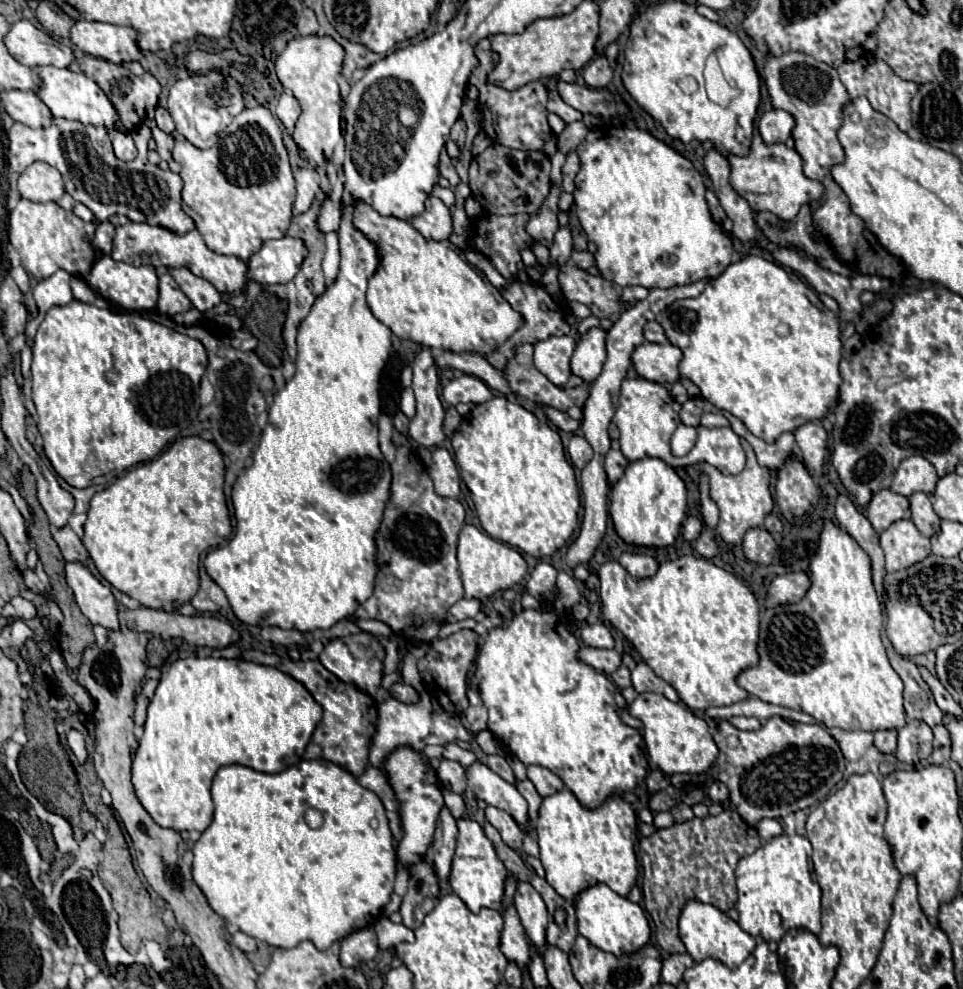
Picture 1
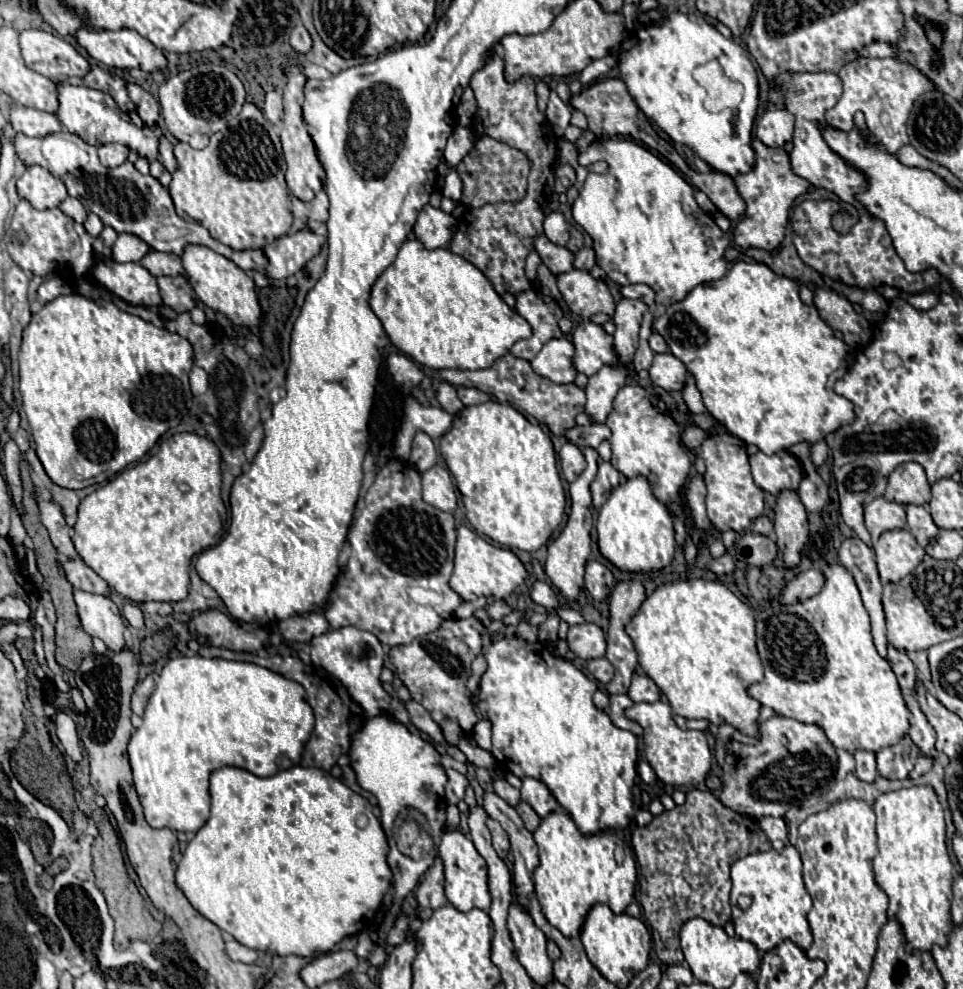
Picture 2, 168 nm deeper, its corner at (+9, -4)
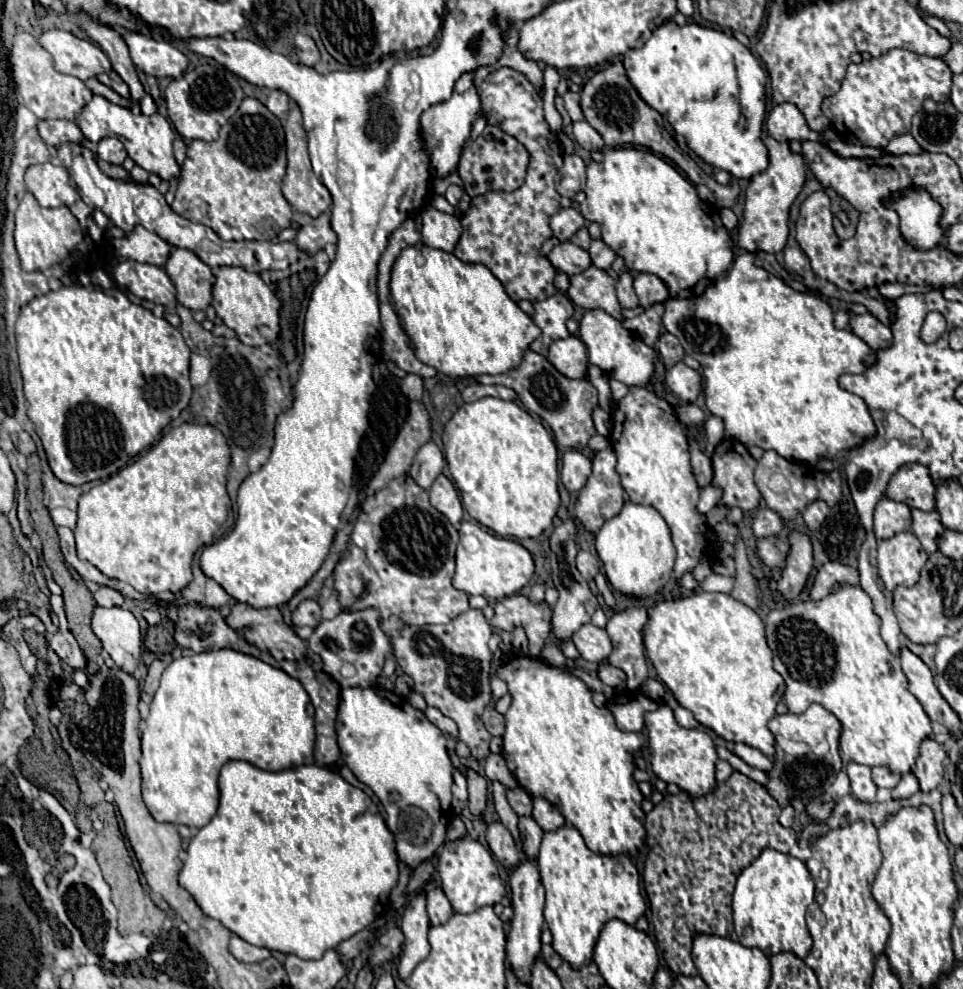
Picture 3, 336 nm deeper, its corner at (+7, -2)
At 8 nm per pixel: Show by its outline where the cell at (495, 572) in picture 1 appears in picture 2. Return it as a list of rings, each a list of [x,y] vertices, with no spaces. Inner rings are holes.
[[[458,527],[458,541],[456,541],[456,555],[454,555],[454,571],[450,577],[450,587],[464,599],[470,601],[480,595],[486,597],[508,597],[522,581],[526,579],[526,569],[520,559],[510,551],[496,547],[484,541],[476,531],[468,527]]]

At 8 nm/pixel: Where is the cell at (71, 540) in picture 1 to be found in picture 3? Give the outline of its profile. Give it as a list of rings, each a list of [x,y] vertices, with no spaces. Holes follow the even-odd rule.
[[[98,587],[94,591],[94,599],[100,607],[120,607],[124,603],[124,597],[110,587]]]

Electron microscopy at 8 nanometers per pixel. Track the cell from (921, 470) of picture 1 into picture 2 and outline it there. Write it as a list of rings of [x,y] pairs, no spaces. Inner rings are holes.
[[[902,463],[898,465],[890,477],[884,499],[900,505],[926,505],[930,501],[930,483],[922,465],[918,463]]]

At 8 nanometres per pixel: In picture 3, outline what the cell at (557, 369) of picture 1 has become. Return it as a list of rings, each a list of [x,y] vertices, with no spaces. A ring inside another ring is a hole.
[[[570,335],[568,339],[558,339],[550,345],[548,361],[570,379],[584,379],[588,371],[588,355],[580,337]]]

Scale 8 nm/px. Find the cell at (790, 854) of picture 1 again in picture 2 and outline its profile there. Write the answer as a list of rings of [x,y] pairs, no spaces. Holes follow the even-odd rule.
[[[786,845],[782,849],[770,849],[764,853],[746,855],[731,865],[730,877],[732,880],[730,892],[731,923],[734,923],[736,935],[740,939],[754,943],[762,951],[774,949],[784,939],[794,941],[804,951],[812,945],[812,931],[810,931],[808,921],[806,921],[806,915],[812,907],[812,899],[810,899],[810,895],[804,887],[804,881],[802,881],[802,861],[800,861],[800,853],[796,851],[796,847]]]

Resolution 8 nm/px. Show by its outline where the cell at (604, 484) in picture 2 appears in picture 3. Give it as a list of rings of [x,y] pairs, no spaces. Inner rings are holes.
[[[604,449],[598,451],[592,459],[592,475],[588,479],[588,483],[582,487],[582,491],[578,493],[578,499],[574,503],[574,519],[578,525],[582,525],[588,533],[596,533],[600,531],[600,527],[612,519],[612,515],[620,513],[620,507],[624,505],[624,489],[618,483],[618,475],[616,475],[616,455],[612,449]]]

